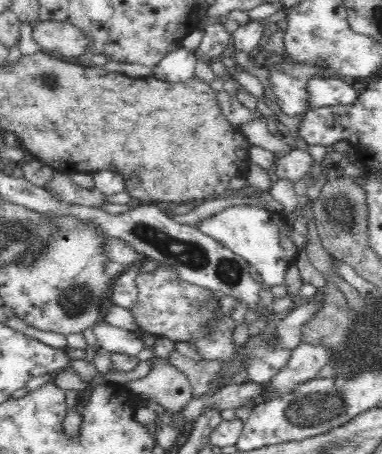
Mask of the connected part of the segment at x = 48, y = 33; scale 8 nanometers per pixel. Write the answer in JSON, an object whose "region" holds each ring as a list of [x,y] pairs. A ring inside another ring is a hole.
{"region":[[[39,21],[32,29],[32,36],[41,45],[41,51],[61,58],[81,57],[87,53],[87,45],[93,43],[85,32],[62,21]]]}

